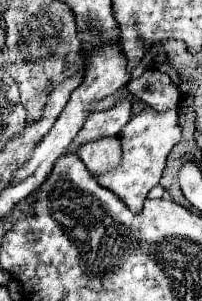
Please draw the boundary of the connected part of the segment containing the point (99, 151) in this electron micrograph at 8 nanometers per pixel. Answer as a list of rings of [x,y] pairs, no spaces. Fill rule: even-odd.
[[[101,137],[97,141],[85,143],[77,151],[79,159],[85,163],[85,167],[93,173],[105,173],[107,169],[113,169],[119,165],[119,139],[117,137]]]

